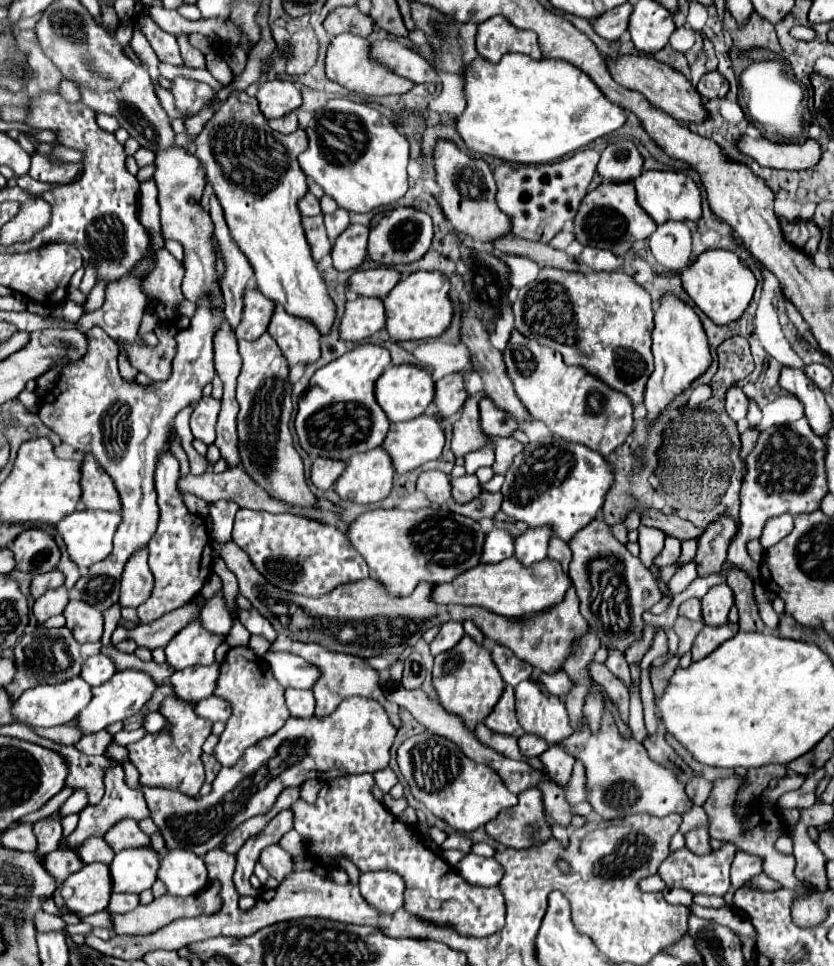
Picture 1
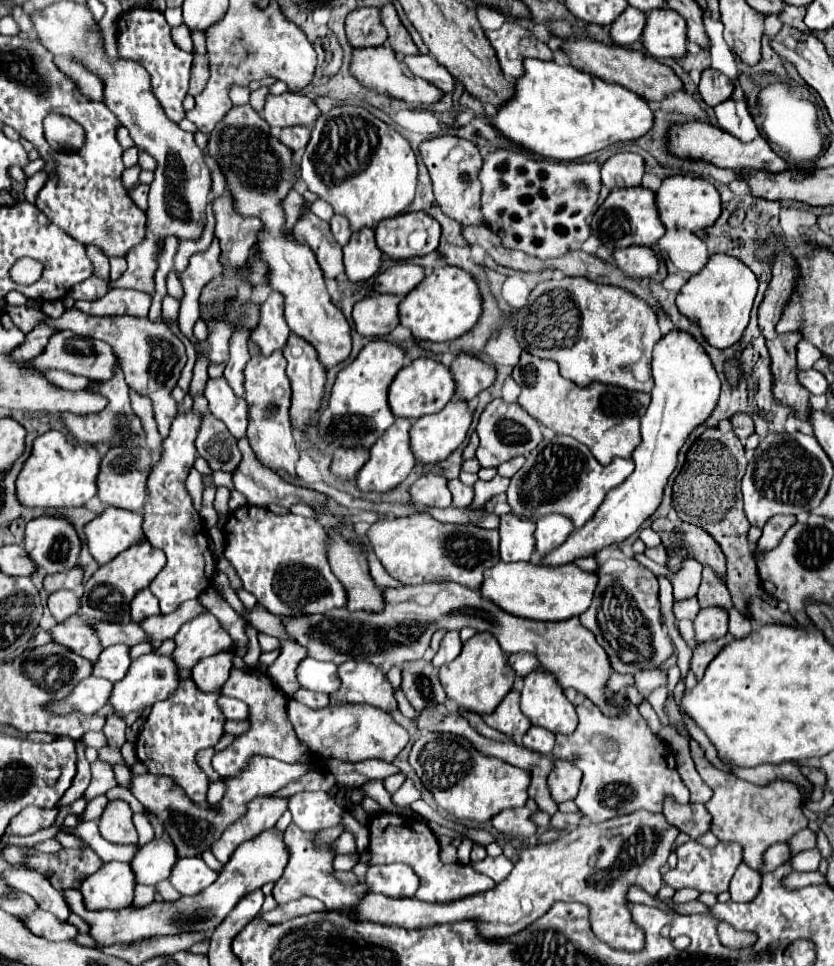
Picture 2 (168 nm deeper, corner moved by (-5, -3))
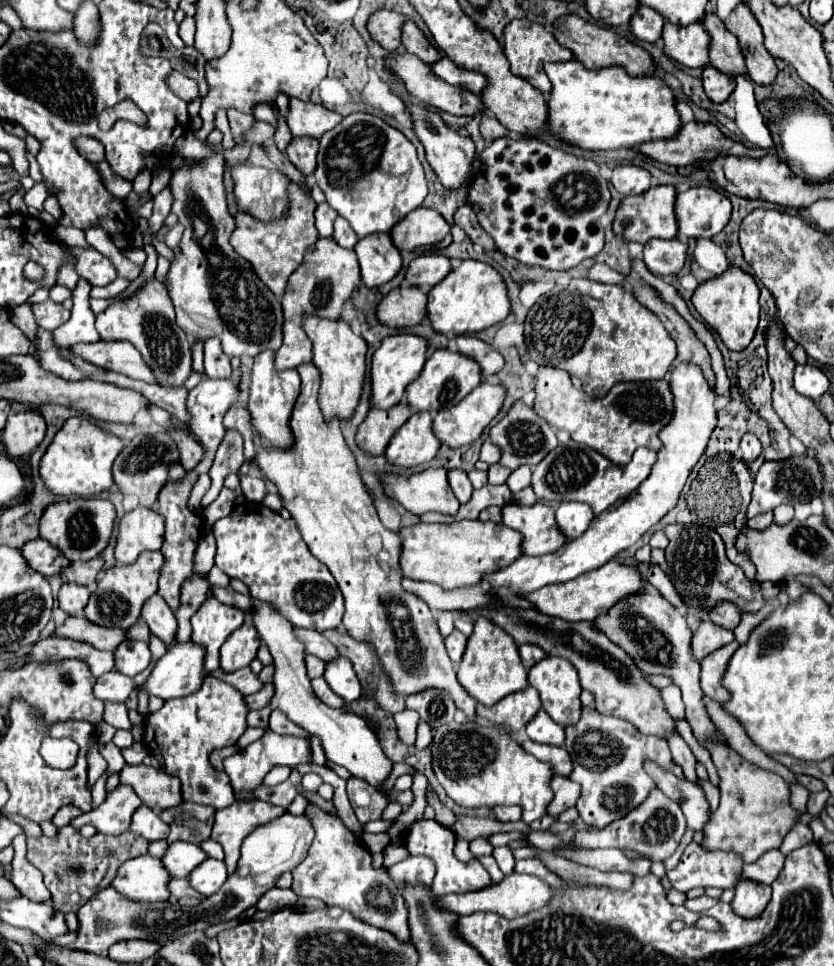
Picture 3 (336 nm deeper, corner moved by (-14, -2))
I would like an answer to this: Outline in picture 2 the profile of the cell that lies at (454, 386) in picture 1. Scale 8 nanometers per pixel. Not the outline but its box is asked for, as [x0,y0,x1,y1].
[450,354,496,402]

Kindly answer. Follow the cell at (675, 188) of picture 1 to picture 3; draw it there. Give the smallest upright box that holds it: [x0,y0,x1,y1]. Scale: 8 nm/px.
[675,187,731,239]

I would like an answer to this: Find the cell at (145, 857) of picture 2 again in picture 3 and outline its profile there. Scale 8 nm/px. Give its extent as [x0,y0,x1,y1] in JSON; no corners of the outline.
[163,841,207,877]

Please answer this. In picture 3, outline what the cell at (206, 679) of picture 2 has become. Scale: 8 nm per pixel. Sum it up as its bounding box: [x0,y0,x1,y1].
[221,625,261,671]

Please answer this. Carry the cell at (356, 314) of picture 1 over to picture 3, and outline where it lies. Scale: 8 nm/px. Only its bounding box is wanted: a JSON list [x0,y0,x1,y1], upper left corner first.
[377,285,427,329]

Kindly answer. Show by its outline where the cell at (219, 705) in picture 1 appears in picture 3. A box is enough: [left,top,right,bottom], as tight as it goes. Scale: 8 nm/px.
[245,683,275,709]

